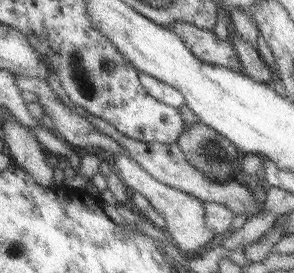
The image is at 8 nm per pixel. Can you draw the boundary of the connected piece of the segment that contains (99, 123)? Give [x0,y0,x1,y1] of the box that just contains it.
[85,114,262,217]

